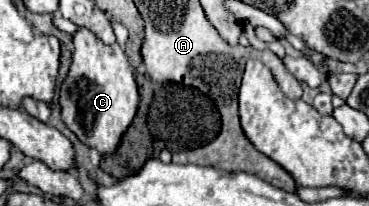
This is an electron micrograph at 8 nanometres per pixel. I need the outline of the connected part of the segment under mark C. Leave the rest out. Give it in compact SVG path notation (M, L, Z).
M78 29L74 35L72 65L66 81L60 87L62 119L70 131L100 155L110 155L120 145L124 131L130 127L138 109L138 87L124 49L114 43L102 43L88 29Z

